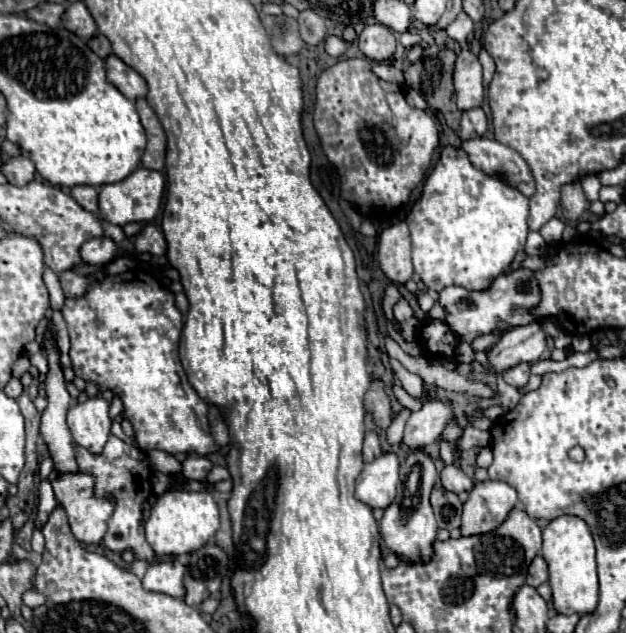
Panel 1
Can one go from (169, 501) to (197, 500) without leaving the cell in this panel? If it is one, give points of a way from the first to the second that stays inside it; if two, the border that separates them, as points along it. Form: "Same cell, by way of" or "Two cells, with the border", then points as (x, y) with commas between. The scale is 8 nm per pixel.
Same cell, by way of (186, 512)

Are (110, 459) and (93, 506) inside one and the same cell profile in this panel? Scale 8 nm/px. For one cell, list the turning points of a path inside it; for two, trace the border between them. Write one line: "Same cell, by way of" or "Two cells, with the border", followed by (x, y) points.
Two cells, with the border (79, 472), (95, 475), (95, 492), (97, 496), (112, 494), (116, 498), (116, 508), (108, 521), (108, 528), (102, 541)

